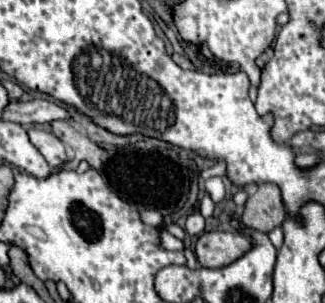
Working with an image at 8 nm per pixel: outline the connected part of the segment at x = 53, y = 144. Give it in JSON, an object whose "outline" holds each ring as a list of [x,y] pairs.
{"outline":[[[33,127],[33,129],[29,129],[29,139],[51,167],[59,169],[61,165],[67,163],[67,149],[65,149],[63,141],[59,141],[51,131]]]}

